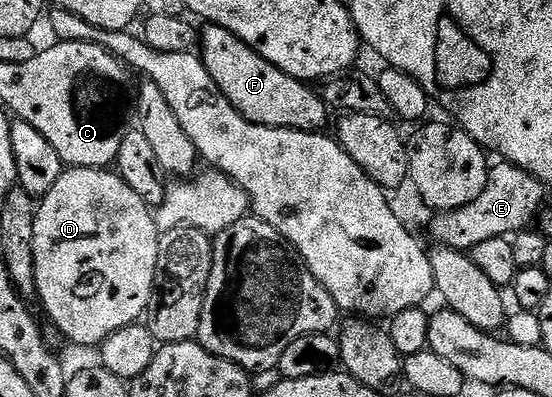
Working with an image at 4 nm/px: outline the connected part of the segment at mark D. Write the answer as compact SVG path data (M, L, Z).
M68 168L53 183L53 187L38 202L35 211L35 222L33 223L33 259L35 260L35 290L37 299L43 303L43 309L51 316L51 321L72 341L75 345L102 346L103 341L113 335L113 331L121 331L121 327L134 325L146 314L148 305L151 304L151 293L155 290L155 272L157 271L157 259L159 258L159 238L161 230L155 223L155 213L152 206L146 205L125 183L118 172L110 168L105 169L76 169Z

